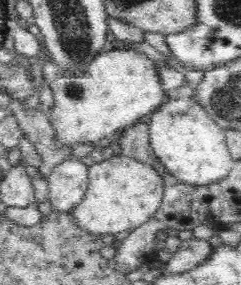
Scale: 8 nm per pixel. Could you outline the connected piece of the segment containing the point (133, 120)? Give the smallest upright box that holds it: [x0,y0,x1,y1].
[37,46,167,146]

